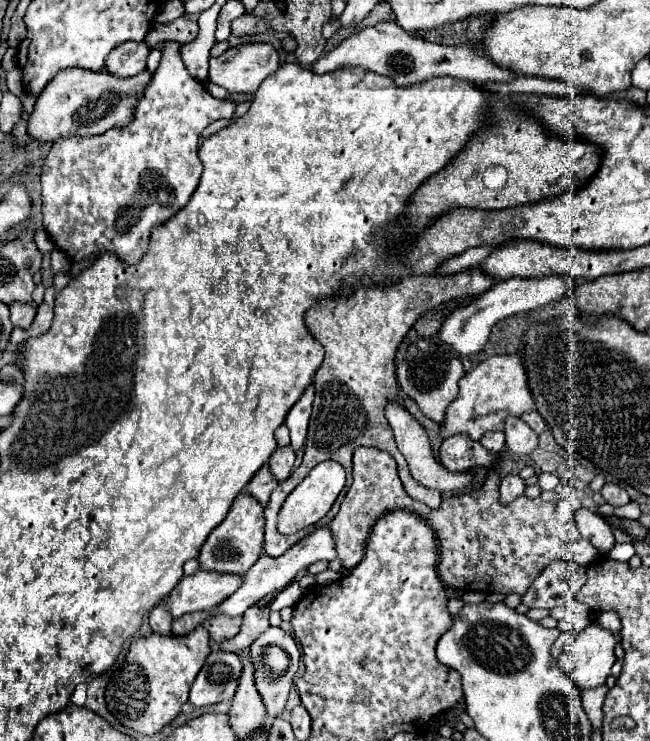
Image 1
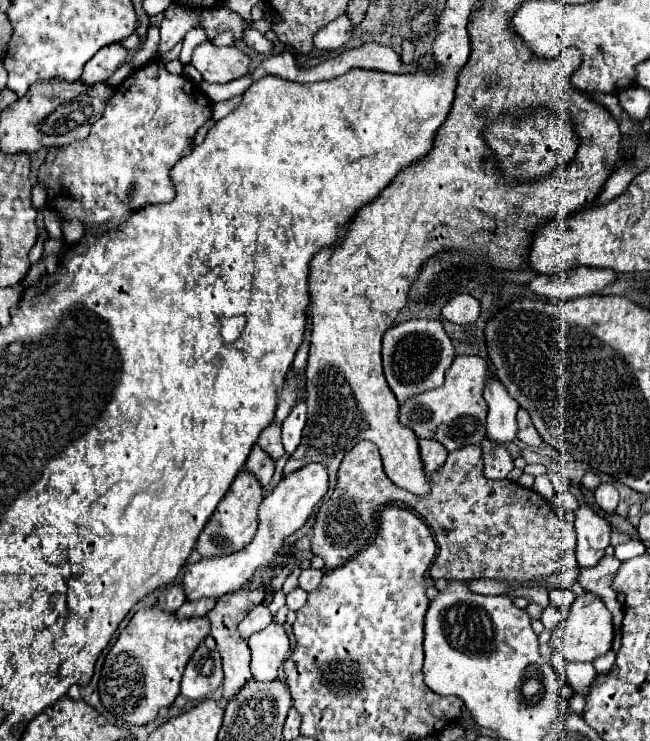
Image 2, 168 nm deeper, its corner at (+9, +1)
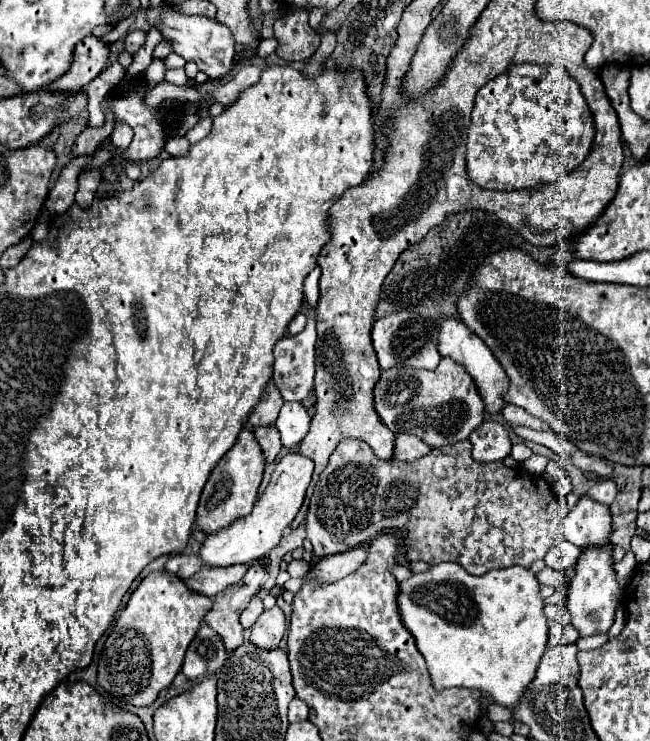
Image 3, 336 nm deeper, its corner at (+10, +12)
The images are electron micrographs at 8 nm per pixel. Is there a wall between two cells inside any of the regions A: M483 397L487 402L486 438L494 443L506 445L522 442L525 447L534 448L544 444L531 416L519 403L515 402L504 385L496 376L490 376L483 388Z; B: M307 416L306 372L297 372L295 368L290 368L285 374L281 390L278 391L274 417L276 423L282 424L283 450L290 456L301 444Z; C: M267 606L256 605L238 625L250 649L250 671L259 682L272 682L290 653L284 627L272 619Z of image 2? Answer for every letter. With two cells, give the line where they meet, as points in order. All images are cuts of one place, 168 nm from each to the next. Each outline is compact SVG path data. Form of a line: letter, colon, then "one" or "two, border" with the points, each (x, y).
A: two, border (519, 407), (515, 413), (517, 425), (516, 440)
B: two, border (305, 400), (300, 399), (294, 405), (282, 420), (282, 424)
C: two, border (272, 620), (258, 630), (245, 639)

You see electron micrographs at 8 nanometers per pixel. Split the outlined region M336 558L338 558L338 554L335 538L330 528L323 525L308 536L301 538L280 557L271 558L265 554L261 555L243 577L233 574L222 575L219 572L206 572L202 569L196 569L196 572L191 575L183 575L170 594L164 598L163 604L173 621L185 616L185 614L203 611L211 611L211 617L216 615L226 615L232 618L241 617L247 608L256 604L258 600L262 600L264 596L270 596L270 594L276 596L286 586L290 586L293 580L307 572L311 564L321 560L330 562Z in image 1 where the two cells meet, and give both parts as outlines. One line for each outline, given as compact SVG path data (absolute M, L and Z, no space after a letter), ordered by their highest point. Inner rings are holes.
M323 525L321 528L318 527L314 532L308 534L308 536L301 538L298 543L291 546L291 548L280 557L271 558L265 554L261 555L259 560L244 574L242 584L236 589L236 592L228 596L219 606L213 608L211 617L216 615L226 615L232 618L241 617L247 608L256 604L258 600L262 600L264 596L270 596L270 594L276 596L282 592L286 586L290 586L293 580L298 579L301 574L307 572L311 564L320 562L321 560L330 562L336 558L338 558L338 554L332 531L330 531L328 526Z
M196 569L196 572L191 575L183 575L170 594L164 598L164 607L167 608L173 621L191 612L212 611L233 592L236 592L236 589L242 584L242 578L242 576L233 574L222 575L219 572Z

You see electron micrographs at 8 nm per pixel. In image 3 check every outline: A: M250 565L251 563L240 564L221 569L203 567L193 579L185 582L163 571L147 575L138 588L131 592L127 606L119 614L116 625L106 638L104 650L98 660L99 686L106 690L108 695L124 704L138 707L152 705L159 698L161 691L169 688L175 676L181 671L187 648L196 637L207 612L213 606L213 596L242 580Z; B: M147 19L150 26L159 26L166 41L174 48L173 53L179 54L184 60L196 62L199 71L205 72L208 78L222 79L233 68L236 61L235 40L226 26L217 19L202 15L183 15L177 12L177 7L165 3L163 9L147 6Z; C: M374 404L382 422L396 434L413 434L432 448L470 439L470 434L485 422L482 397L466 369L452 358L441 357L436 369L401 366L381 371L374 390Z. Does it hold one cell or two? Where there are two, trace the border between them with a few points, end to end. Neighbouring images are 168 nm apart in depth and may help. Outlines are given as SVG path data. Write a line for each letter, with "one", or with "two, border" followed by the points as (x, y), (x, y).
A: two, border (185, 582), (185, 585), (191, 591), (208, 595), (212, 599)
B: one
C: one

